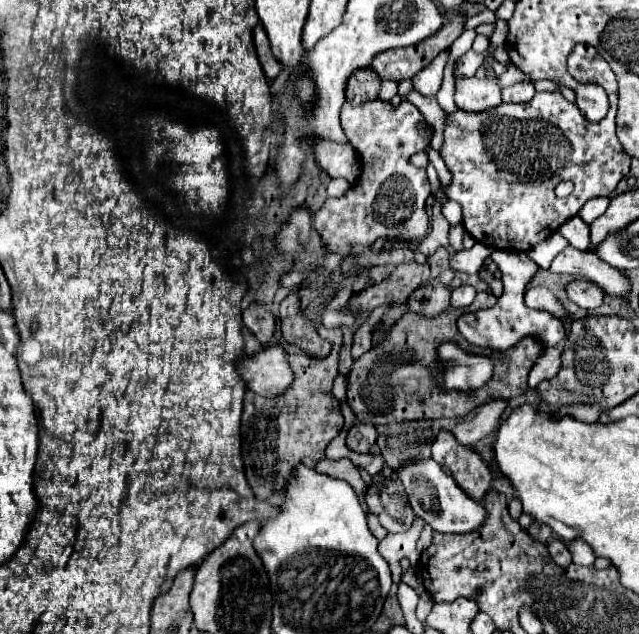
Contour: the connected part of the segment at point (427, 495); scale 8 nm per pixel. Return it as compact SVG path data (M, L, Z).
M426 460L414 466L402 468L400 478L406 488L414 514L420 516L428 526L432 526L432 530L442 532L442 534L468 534L468 532L478 530L484 524L486 520L484 506L468 498L458 488L458 484L448 474L442 472L442 468L434 460Z

